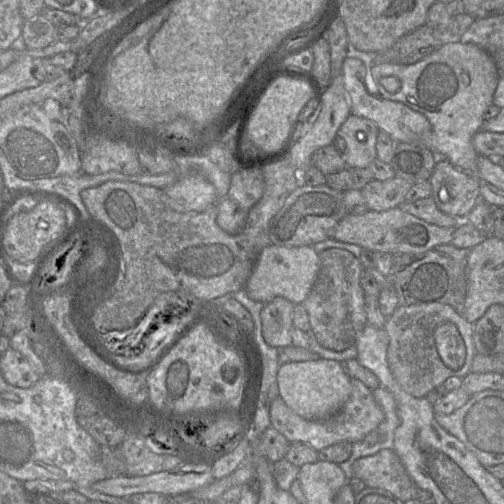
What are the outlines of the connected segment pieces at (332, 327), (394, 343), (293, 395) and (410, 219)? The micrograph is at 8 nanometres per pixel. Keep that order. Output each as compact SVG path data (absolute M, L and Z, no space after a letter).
M328 248L319 253L320 269L308 297L301 303L307 310L311 331L317 341L325 348L343 351L355 346L357 337L367 325L365 311L365 294L360 284L362 263L358 257L348 250Z
M443 303L398 306L383 329L389 338L389 369L399 386L411 396L423 398L449 377L464 378L470 373L476 354L474 324L453 307Z
M318 360L283 363L277 372L279 396L296 414L307 420L320 420L337 413L351 394L351 378L342 363Z
M400 207L386 211L368 210L362 214L347 214L331 231L331 238L341 242L356 244L365 251L385 252L391 255L422 253L441 244L450 244L455 227L440 227L417 218Z

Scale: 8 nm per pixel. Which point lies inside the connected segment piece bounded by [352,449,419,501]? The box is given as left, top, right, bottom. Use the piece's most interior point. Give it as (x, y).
(384, 470)

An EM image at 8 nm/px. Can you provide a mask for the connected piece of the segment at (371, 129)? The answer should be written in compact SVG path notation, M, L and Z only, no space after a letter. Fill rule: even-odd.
M351 113L338 129L333 144L342 154L347 167L366 168L377 158L378 133L379 128L373 121ZM359 131L366 133L364 141L358 139Z

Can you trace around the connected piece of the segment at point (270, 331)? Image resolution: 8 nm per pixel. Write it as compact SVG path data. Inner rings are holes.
M275 297L260 312L262 335L272 347L292 345L293 310L295 304L284 297Z

